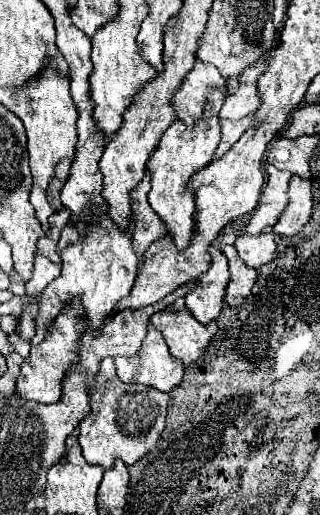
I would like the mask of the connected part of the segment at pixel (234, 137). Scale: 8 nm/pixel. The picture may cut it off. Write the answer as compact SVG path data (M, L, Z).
M246 117L246 119L240 119L240 121L228 121L228 119L220 119L220 125L222 125L222 139L220 139L220 145L216 149L216 159L218 157L224 157L224 153L228 153L232 149L232 145L242 137L244 131L248 131L250 127L256 127L256 119L254 117Z

